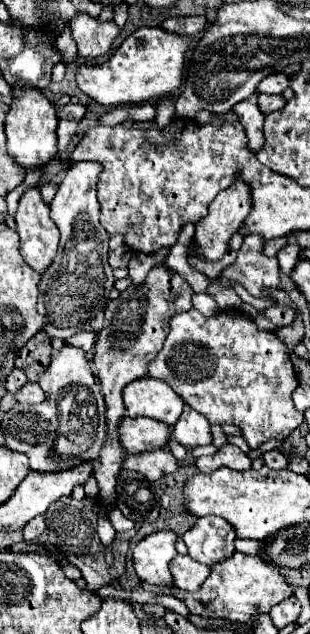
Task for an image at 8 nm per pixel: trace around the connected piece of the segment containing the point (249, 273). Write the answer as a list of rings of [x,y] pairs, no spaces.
[[[248,235],[244,237],[244,243],[238,251],[238,257],[232,265],[224,267],[224,271],[210,279],[210,283],[216,283],[220,289],[234,287],[234,283],[242,285],[252,297],[264,299],[270,303],[276,303],[272,297],[272,289],[282,289],[280,283],[280,265],[278,257],[266,257],[264,255],[264,239],[260,235]]]

